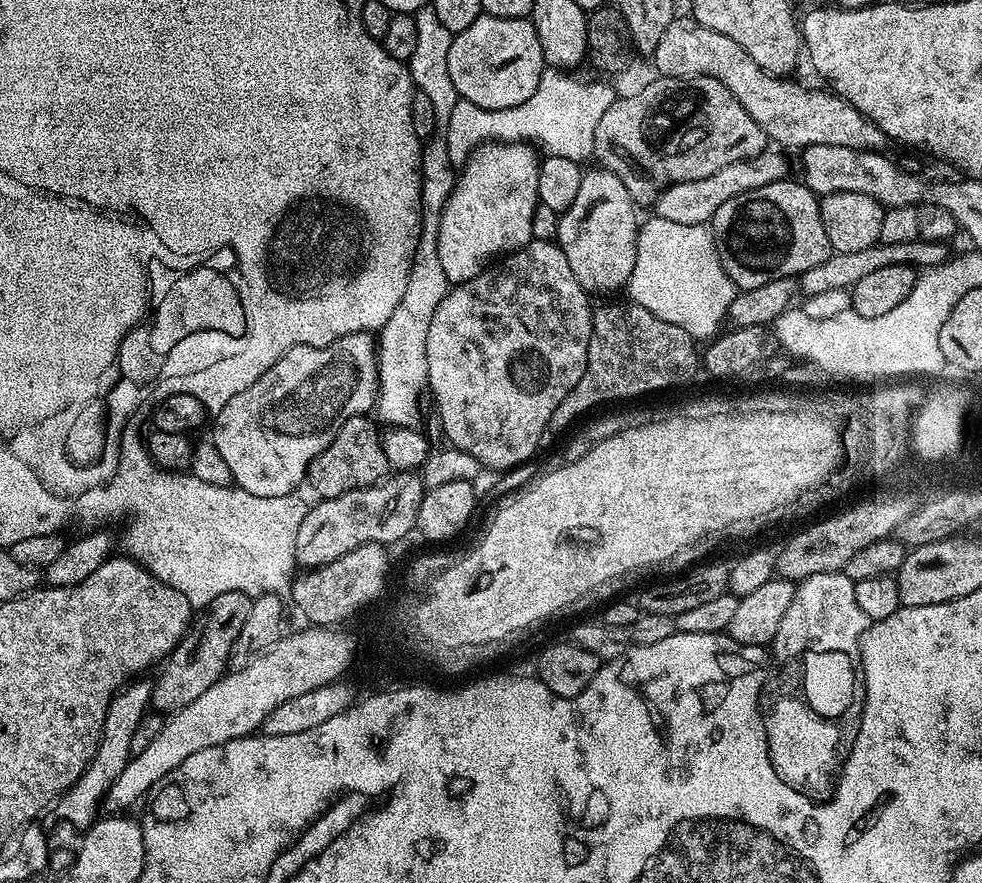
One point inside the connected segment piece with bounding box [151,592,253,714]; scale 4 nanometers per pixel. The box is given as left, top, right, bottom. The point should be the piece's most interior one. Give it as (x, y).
(201, 659)

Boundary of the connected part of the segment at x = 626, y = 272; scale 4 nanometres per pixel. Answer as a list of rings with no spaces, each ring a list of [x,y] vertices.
[[[601,168],[587,169],[578,188],[574,202],[559,215],[559,230],[556,242],[560,245],[566,260],[570,263],[570,270],[577,278],[578,284],[590,294],[604,294],[606,292],[620,291],[627,285],[630,274],[634,270],[634,261],[637,258],[637,234],[639,232],[639,219],[636,220],[636,203],[632,199],[626,186],[613,172]]]

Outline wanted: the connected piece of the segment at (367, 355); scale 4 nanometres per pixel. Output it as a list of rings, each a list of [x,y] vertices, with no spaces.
[[[366,332],[348,334],[346,338],[335,340],[333,344],[327,344],[321,348],[318,346],[294,346],[289,352],[282,354],[282,358],[278,358],[278,362],[274,362],[274,366],[270,366],[270,370],[266,370],[266,374],[262,374],[262,378],[258,378],[258,382],[254,382],[254,386],[246,386],[246,390],[235,395],[234,398],[230,398],[230,402],[227,402],[220,411],[215,413],[216,425],[212,428],[210,439],[214,446],[218,446],[218,454],[222,454],[226,466],[230,466],[233,485],[250,494],[258,494],[258,498],[278,498],[279,496],[293,495],[297,491],[296,487],[300,483],[302,485],[305,483],[308,468],[314,462],[314,458],[318,458],[318,454],[322,454],[322,450],[326,450],[326,446],[330,446],[330,442],[334,442],[338,430],[342,430],[346,421],[352,416],[363,416],[375,409],[376,393],[380,387],[378,366],[376,365],[377,347],[377,341]]]

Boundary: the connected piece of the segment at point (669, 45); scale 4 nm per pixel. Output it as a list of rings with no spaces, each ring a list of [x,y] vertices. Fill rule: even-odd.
[[[691,18],[672,20],[670,26],[666,26],[666,30],[662,33],[662,38],[658,38],[658,46],[654,53],[655,60],[657,73],[660,76],[709,76],[710,78],[718,78],[718,82],[722,82],[722,86],[726,86],[726,90],[730,90],[730,94],[734,94],[734,98],[738,98],[738,102],[742,102],[742,110],[746,110],[746,114],[750,114],[750,118],[754,118],[754,122],[758,122],[758,126],[762,126],[762,130],[768,135],[769,141],[781,149],[796,148],[795,150],[803,150],[810,146],[826,146],[829,144],[830,146],[880,150],[883,149],[883,144],[886,144],[884,131],[878,125],[869,122],[854,105],[841,100],[831,91],[811,92],[810,89],[795,84],[792,78],[771,76],[769,72],[763,72],[749,58],[746,50],[742,50],[738,46],[738,42],[734,42],[734,38],[726,38],[726,34],[718,34],[718,30],[710,30],[699,24],[697,20]]]

